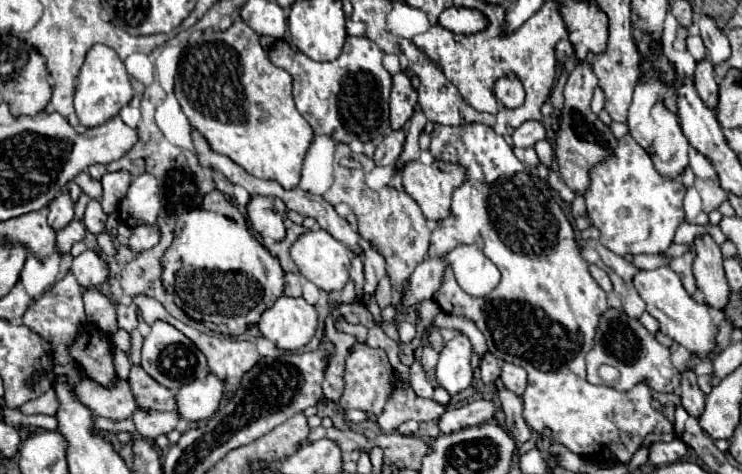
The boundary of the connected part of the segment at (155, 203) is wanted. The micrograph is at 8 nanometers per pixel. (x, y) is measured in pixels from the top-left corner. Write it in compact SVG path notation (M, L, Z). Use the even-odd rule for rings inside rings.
M141 174L131 180L125 196L119 200L117 214L119 222L129 228L155 224L159 214L159 188L153 174Z

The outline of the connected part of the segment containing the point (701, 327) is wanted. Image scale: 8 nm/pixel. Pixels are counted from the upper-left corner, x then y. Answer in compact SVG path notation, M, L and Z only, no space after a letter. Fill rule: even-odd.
M661 266L661 268L655 268L655 270L639 270L633 276L631 284L639 292L639 296L645 300L647 312L659 322L659 326L661 326L659 330L663 334L667 334L673 342L687 348L691 356L707 358L717 348L717 342L715 342L717 326L713 324L709 308L705 304L697 304L685 292L679 276L669 266Z

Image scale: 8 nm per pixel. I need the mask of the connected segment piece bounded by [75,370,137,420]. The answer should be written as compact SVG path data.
M79 370L79 384L75 386L75 394L85 406L95 412L95 416L121 420L129 418L131 412L137 408L129 384L123 378L115 378L111 386L101 386L99 382L85 376L83 370Z

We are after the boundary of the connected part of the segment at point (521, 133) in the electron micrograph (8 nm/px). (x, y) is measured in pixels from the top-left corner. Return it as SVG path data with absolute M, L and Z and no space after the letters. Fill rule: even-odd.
M525 122L519 128L515 128L513 132L513 144L521 146L521 148L529 148L533 146L537 140L545 138L545 128L541 122Z

